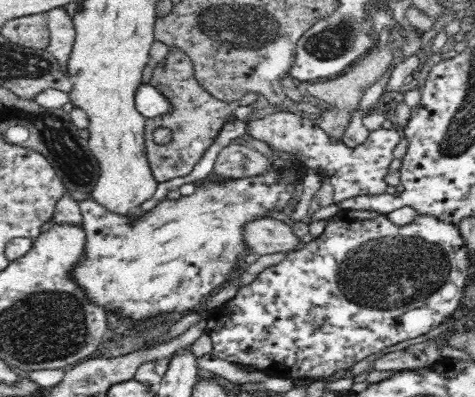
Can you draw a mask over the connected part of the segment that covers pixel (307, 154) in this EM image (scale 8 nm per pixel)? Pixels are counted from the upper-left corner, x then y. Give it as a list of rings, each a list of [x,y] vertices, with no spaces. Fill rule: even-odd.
[[[276,111],[247,123],[245,134],[262,142],[274,150],[294,155],[298,165],[324,171],[325,180],[334,190],[334,203],[362,194],[382,194],[386,192],[384,177],[388,174],[389,166],[394,160],[392,150],[398,146],[400,136],[393,129],[384,127],[370,130],[366,140],[355,147],[348,147],[341,138],[328,136],[324,129],[314,120],[288,113]]]

